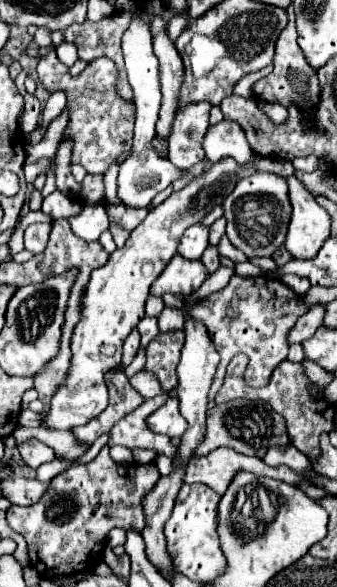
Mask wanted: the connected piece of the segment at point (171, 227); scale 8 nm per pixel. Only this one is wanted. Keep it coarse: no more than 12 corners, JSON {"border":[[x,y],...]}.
{"border":[[210,165],[94,269],[70,373],[42,421],[70,431],[106,409],[104,375],[144,319],[150,285],[242,179]]}

